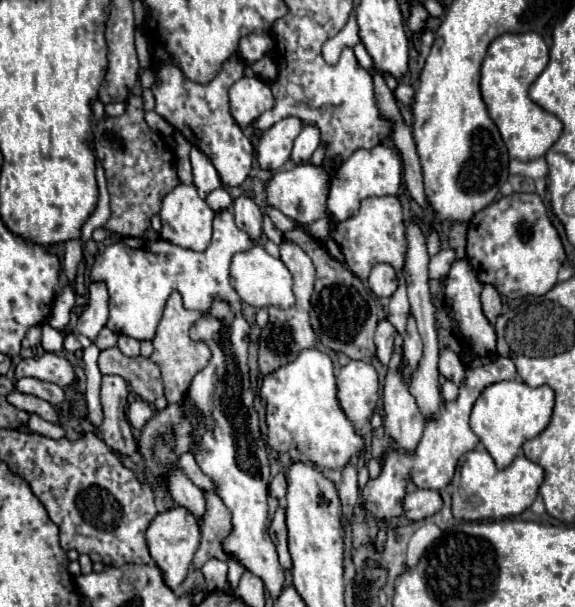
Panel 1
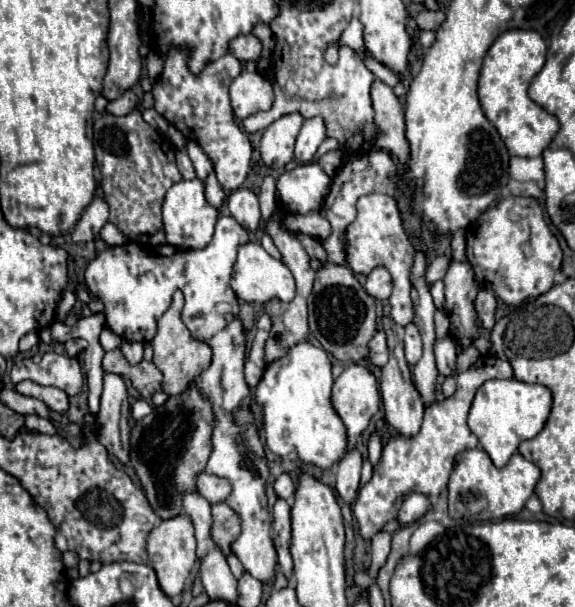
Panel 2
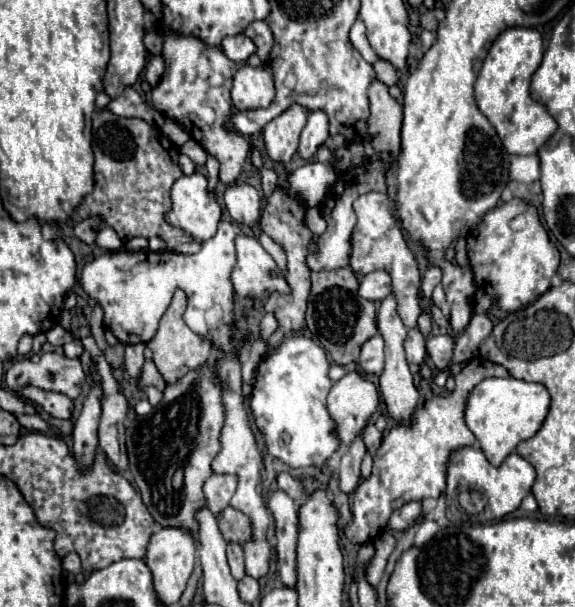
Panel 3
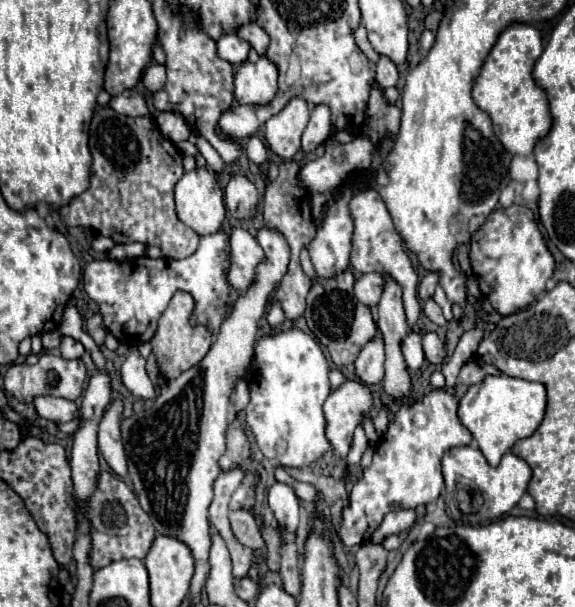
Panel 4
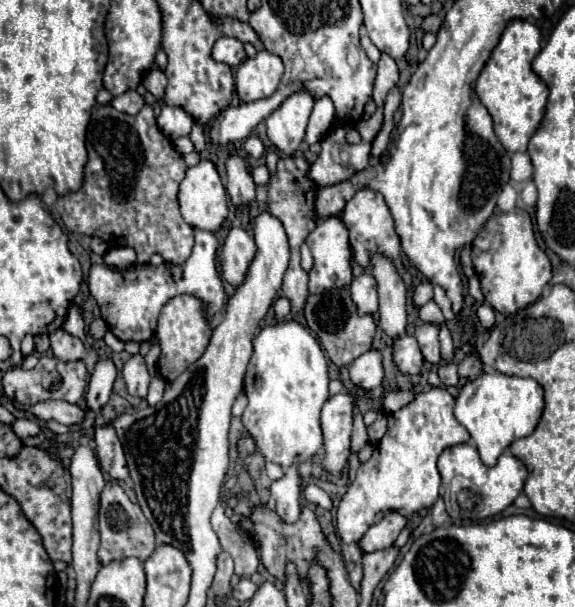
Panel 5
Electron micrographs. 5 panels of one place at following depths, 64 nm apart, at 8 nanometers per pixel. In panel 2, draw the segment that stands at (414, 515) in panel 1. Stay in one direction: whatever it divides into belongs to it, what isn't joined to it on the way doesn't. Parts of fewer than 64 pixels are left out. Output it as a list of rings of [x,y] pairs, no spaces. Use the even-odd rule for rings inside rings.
[[[414,492],[414,494],[410,494],[410,496],[404,500],[404,504],[402,504],[396,520],[398,520],[400,526],[414,524],[414,522],[418,522],[428,510],[430,510],[430,500],[428,500],[424,494],[416,494],[416,492]]]

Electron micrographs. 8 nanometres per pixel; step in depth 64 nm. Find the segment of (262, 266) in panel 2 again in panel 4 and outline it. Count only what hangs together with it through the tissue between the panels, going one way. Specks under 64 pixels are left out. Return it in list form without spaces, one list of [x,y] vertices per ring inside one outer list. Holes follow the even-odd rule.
[[[234,228],[230,234],[230,268],[228,268],[228,282],[244,292],[256,274],[256,266],[264,260],[264,252],[260,244],[246,232],[244,228]]]

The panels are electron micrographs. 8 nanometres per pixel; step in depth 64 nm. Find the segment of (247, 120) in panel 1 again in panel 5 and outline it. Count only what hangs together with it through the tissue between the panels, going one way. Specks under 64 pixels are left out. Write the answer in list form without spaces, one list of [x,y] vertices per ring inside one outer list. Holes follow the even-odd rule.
[[[258,50],[254,58],[246,58],[236,68],[236,92],[240,100],[254,102],[272,96],[280,84],[282,72],[284,64],[280,56]]]

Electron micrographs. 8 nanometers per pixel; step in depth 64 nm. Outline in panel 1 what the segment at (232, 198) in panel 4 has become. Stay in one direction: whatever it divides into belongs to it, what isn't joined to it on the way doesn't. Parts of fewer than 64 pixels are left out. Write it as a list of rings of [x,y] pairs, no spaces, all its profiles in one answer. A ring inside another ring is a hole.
[[[242,194],[238,198],[234,198],[232,202],[232,214],[236,218],[236,226],[240,230],[244,230],[252,240],[258,240],[262,234],[262,210],[258,208],[258,204]]]

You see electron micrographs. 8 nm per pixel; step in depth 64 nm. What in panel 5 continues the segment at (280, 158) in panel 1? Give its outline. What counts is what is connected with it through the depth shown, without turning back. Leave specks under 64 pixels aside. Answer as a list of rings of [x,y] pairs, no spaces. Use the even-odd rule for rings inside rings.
[[[302,88],[300,92],[294,92],[266,118],[268,138],[278,148],[278,152],[290,156],[298,150],[298,146],[304,140],[306,124],[310,118],[314,106],[312,94]]]

